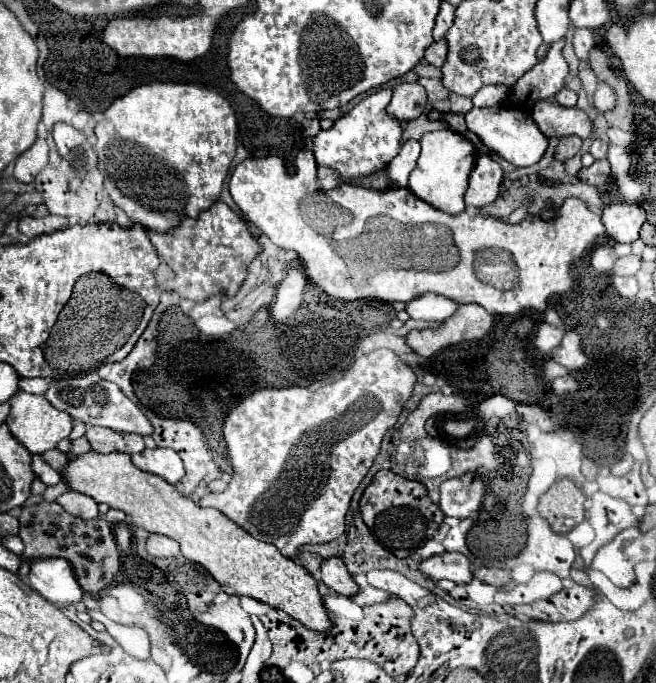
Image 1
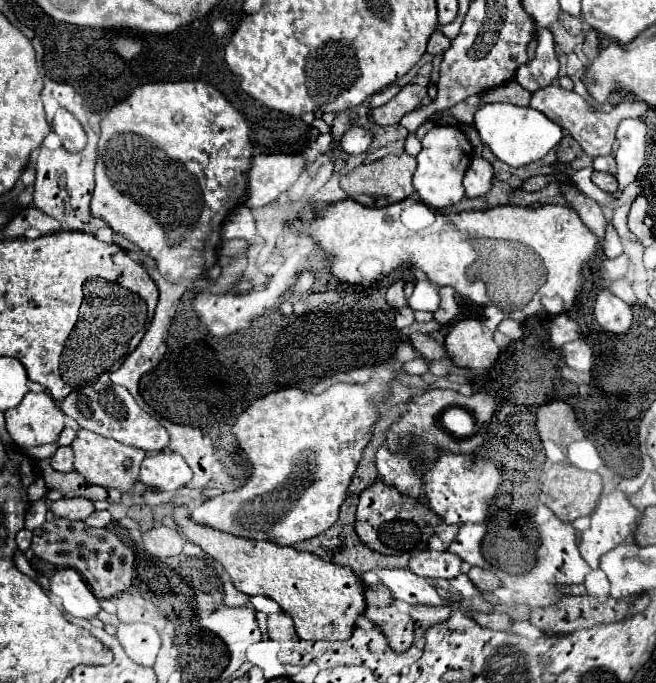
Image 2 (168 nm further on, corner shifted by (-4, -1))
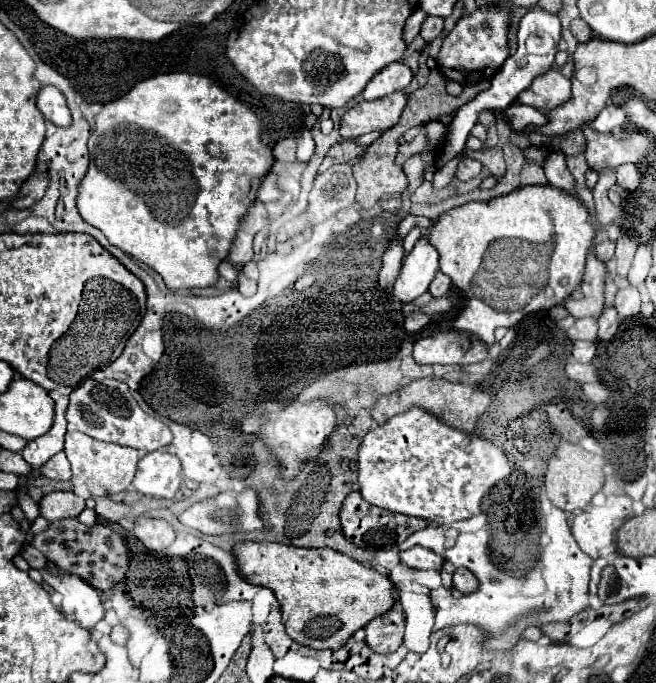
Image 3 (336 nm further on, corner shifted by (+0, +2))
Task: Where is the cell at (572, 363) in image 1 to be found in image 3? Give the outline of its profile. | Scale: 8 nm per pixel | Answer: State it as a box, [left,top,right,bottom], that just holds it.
[572,342,596,362]

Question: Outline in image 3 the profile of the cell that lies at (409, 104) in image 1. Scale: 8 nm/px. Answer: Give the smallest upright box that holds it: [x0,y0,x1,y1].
[340,92,406,138]

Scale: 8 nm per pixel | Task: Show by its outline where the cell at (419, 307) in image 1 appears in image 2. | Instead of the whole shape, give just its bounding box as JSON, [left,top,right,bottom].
[408,281,440,311]

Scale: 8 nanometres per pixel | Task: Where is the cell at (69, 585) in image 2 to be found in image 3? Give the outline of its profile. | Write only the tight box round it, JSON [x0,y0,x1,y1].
[48,574,104,628]

